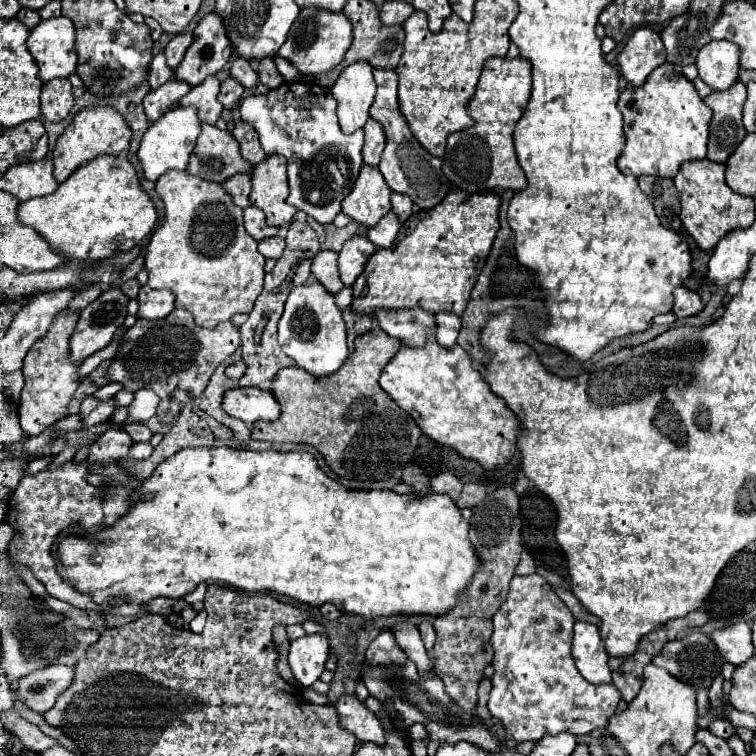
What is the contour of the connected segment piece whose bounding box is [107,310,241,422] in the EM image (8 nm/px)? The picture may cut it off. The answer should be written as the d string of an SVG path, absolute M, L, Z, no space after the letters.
M173 310L163 320L137 318L123 334L119 352L107 368L107 378L109 382L123 384L127 392L141 388L153 390L161 398L157 408L159 420L173 422L187 402L203 394L215 368L237 350L239 342L239 328L235 324L221 322L215 330L203 330L195 326L187 310Z

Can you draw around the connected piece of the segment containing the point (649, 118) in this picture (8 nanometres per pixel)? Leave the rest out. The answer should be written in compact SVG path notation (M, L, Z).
M669 62L657 66L643 86L627 86L619 96L619 110L627 136L625 150L617 162L623 174L637 178L645 174L675 178L681 162L707 158L711 108L703 104L695 86Z

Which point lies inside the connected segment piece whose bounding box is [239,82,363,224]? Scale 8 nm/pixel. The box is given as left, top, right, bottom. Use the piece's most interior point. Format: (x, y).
(299, 121)

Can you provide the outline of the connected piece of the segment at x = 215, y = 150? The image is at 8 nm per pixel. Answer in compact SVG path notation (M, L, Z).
M203 124L195 150L191 152L187 172L209 182L225 182L239 172L251 172L251 166L241 158L239 144L229 132Z

